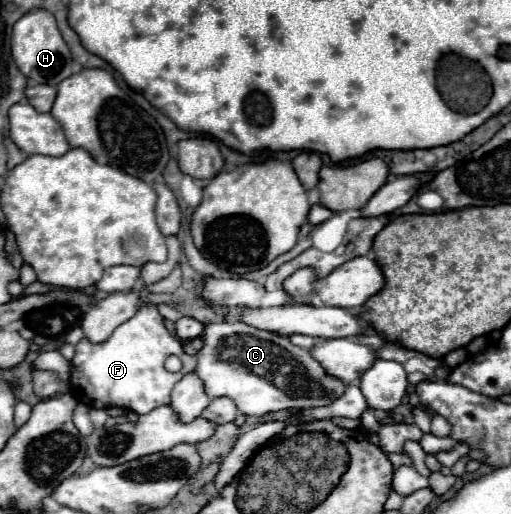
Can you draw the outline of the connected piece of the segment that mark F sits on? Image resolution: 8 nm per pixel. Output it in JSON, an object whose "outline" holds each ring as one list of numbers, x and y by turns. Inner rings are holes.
{"outline":[[143,305,129,321,119,325,109,341,89,343,81,339,75,347,71,361,71,393,79,403,89,407,121,407,145,415,161,405,169,403,173,385,195,369,195,357,183,353,181,343,169,335,163,317,155,305],[169,355,177,355,183,361,183,369,169,373,163,363]]}

